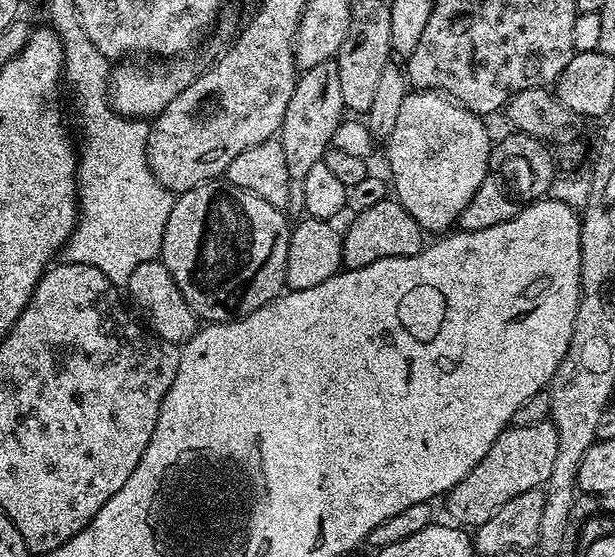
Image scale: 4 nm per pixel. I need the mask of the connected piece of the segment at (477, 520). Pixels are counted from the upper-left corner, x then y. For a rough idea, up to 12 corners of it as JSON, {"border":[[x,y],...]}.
{"border":[[554,420],[512,424],[445,494],[459,527],[546,486]]}

